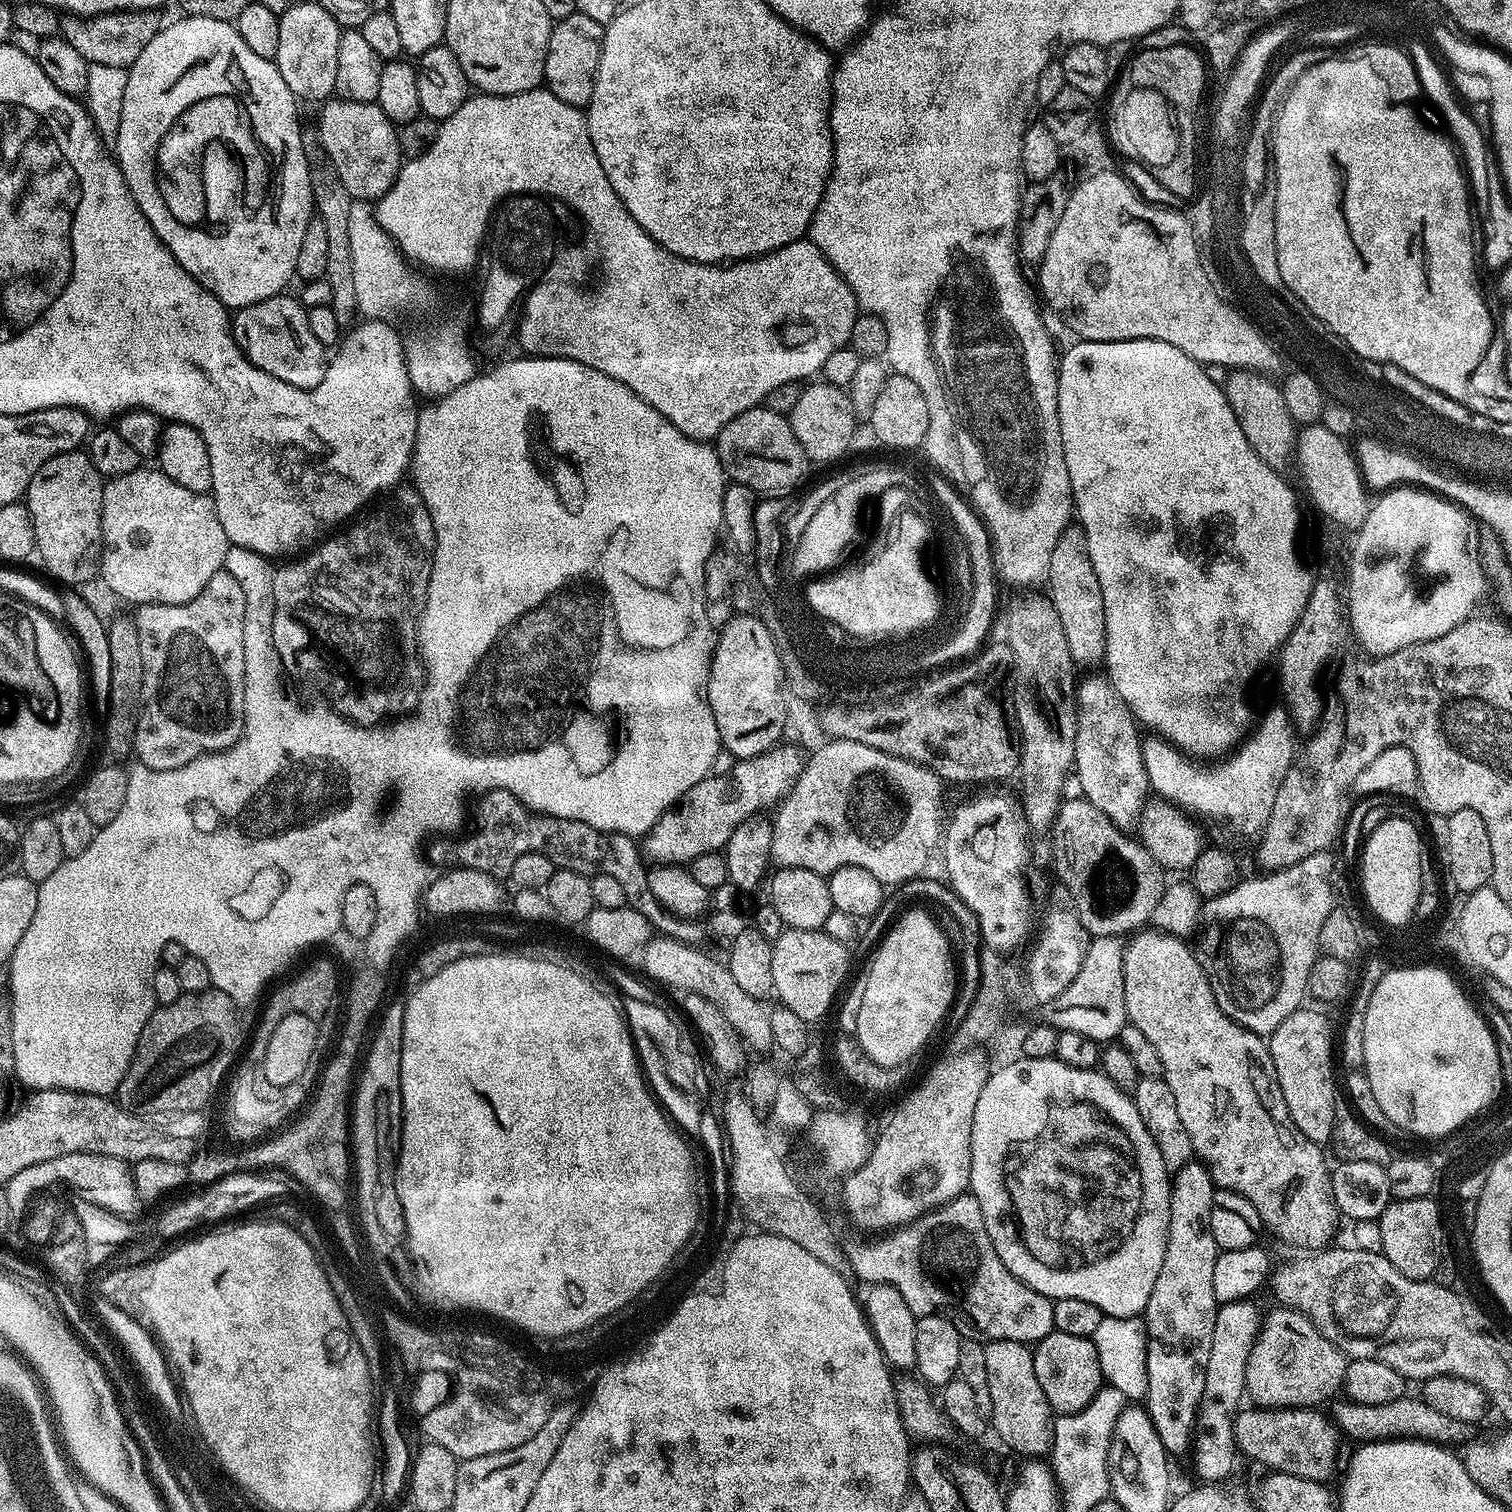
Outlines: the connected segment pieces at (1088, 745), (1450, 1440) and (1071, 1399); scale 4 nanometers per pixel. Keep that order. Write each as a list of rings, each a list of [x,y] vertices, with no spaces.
[[[1107,675],[1088,676],[1079,681],[1076,686],[1076,745],[1074,754],[1076,762],[1074,765],[1074,776],[1080,779],[1080,788],[1083,799],[1090,801],[1106,818],[1113,820],[1119,828],[1131,829],[1130,826],[1139,819],[1140,811],[1146,803],[1150,794],[1148,775],[1144,769],[1144,759],[1142,758],[1141,729],[1138,721],[1128,709],[1128,704],[1122,702],[1118,690],[1114,690],[1112,681]]]
[[[1347,1398],[1341,1399],[1341,1404],[1333,1403],[1330,1411],[1331,1419],[1345,1437],[1355,1442],[1379,1442],[1381,1440],[1427,1440],[1430,1444],[1441,1446],[1463,1445],[1469,1439],[1470,1426],[1466,1422],[1458,1422],[1458,1418],[1449,1418],[1439,1410],[1426,1406],[1419,1398],[1414,1401],[1395,1400],[1382,1406],[1366,1406],[1354,1403]]]
[[[1054,1330],[1035,1345],[1032,1357],[1034,1374],[1038,1374],[1042,1394],[1046,1394],[1048,1405],[1057,1413],[1081,1412],[1099,1394],[1105,1383],[1098,1362],[1098,1350],[1091,1338],[1074,1338],[1074,1334]]]

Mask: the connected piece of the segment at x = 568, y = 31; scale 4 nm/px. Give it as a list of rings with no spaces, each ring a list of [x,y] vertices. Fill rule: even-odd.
[[[577,11],[570,14],[570,18],[553,23],[544,63],[544,84],[549,92],[562,98],[562,102],[579,109],[590,102],[600,61],[600,47],[604,44],[604,30],[605,25]]]

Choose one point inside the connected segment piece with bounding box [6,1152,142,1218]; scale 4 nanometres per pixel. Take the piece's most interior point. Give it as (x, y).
(107, 1182)

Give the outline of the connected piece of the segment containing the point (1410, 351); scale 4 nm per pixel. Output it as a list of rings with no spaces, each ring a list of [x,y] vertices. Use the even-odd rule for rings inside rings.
[[[1326,58],[1320,62],[1322,70],[1308,72],[1308,76],[1304,76],[1284,97],[1274,120],[1276,128],[1274,124],[1274,131],[1270,136],[1272,158],[1276,166],[1274,199],[1277,264],[1282,282],[1305,304],[1311,314],[1321,320],[1333,337],[1337,336],[1350,351],[1357,352],[1355,355],[1359,359],[1393,364],[1406,374],[1418,378],[1418,382],[1422,382],[1427,388],[1438,390],[1443,396],[1457,398],[1466,394],[1468,385],[1472,383],[1474,366],[1482,362],[1494,335],[1492,312],[1476,281],[1478,248],[1477,245],[1472,245],[1474,212],[1470,207],[1470,185],[1461,157],[1451,139],[1440,140],[1440,136],[1432,136],[1428,128],[1420,128],[1412,112],[1404,112],[1404,108],[1388,108],[1388,96],[1383,93],[1383,78],[1373,78],[1372,70],[1366,70],[1364,64],[1358,62],[1356,72],[1356,62],[1351,64],[1350,61],[1342,61],[1340,72],[1328,72]]]

